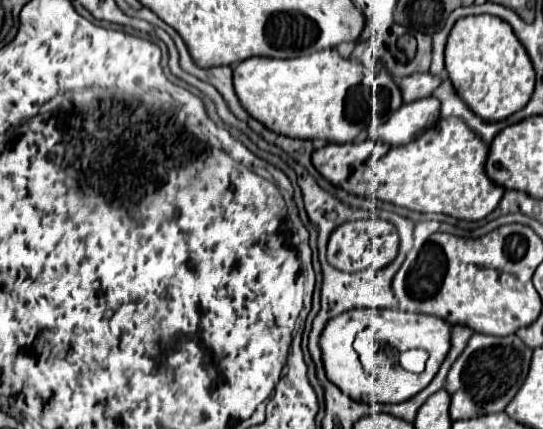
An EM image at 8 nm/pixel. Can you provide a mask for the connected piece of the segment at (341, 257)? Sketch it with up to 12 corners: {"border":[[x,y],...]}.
{"border":[[381,219],[343,223],[331,233],[327,261],[357,273],[383,255],[395,259],[399,235]]}

